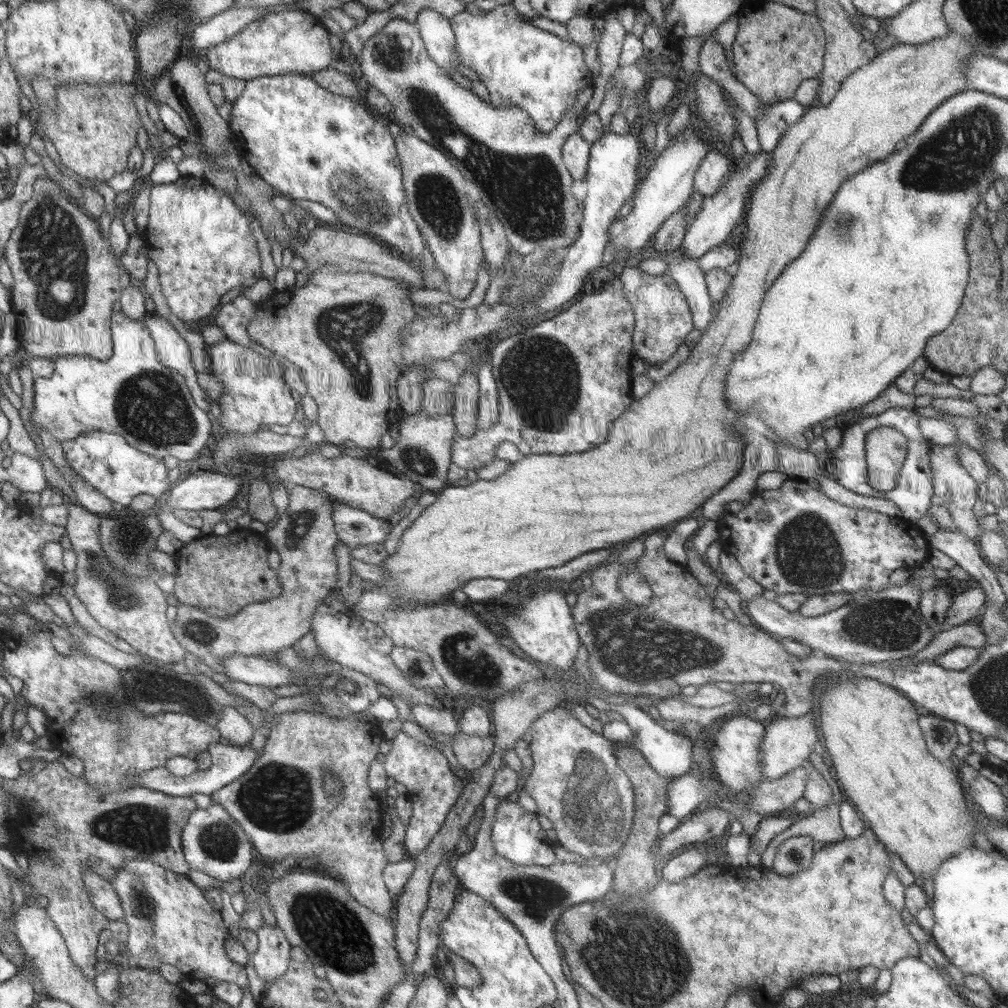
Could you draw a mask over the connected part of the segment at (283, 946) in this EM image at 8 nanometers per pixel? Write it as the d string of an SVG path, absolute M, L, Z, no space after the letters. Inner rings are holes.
M264 923L256 934L259 941L256 952L251 954L252 966L264 985L272 984L287 972L292 944L276 924L270 926Z

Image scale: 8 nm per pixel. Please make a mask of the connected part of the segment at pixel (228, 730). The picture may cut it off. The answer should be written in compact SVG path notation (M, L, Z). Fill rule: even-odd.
M230 705L224 706L220 711L215 727L230 744L240 747L250 745L256 731L244 714L240 714L235 706Z

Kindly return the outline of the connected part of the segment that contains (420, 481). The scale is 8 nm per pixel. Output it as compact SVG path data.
M411 414L408 419L400 420L400 437L395 440L392 450L380 449L378 458L388 460L396 470L400 470L408 480L415 482L418 489L425 491L430 496L442 490L446 482L446 470L452 464L450 460L450 444L454 444L455 438L452 434L451 414L435 415L428 417L418 414Z

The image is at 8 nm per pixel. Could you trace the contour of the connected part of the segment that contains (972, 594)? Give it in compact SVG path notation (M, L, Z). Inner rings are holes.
M979 585L962 592L954 597L946 619L943 620L944 630L950 630L952 626L966 624L968 620L979 618L986 606L986 594Z

